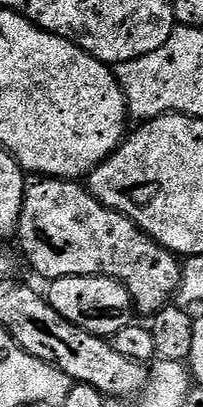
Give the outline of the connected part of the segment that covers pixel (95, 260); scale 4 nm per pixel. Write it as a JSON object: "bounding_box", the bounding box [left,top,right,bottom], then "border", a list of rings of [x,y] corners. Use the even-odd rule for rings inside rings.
{"bounding_box":[18,178,181,318],"border":[[[32,178],[24,185],[24,205],[22,206],[22,214],[20,215],[20,227],[18,229],[18,241],[20,240],[20,248],[24,251],[24,256],[28,259],[28,264],[40,276],[45,276],[45,281],[51,282],[58,278],[74,278],[75,276],[105,276],[111,280],[117,280],[122,286],[126,286],[126,290],[130,294],[135,311],[140,312],[145,318],[151,318],[157,312],[169,307],[170,301],[177,295],[180,286],[181,257],[170,249],[162,247],[156,240],[151,240],[145,232],[139,228],[130,218],[126,218],[126,214],[122,214],[113,208],[107,208],[102,202],[98,202],[98,198],[94,198],[91,192],[83,183],[73,182],[70,180],[58,180],[55,178]]]}

